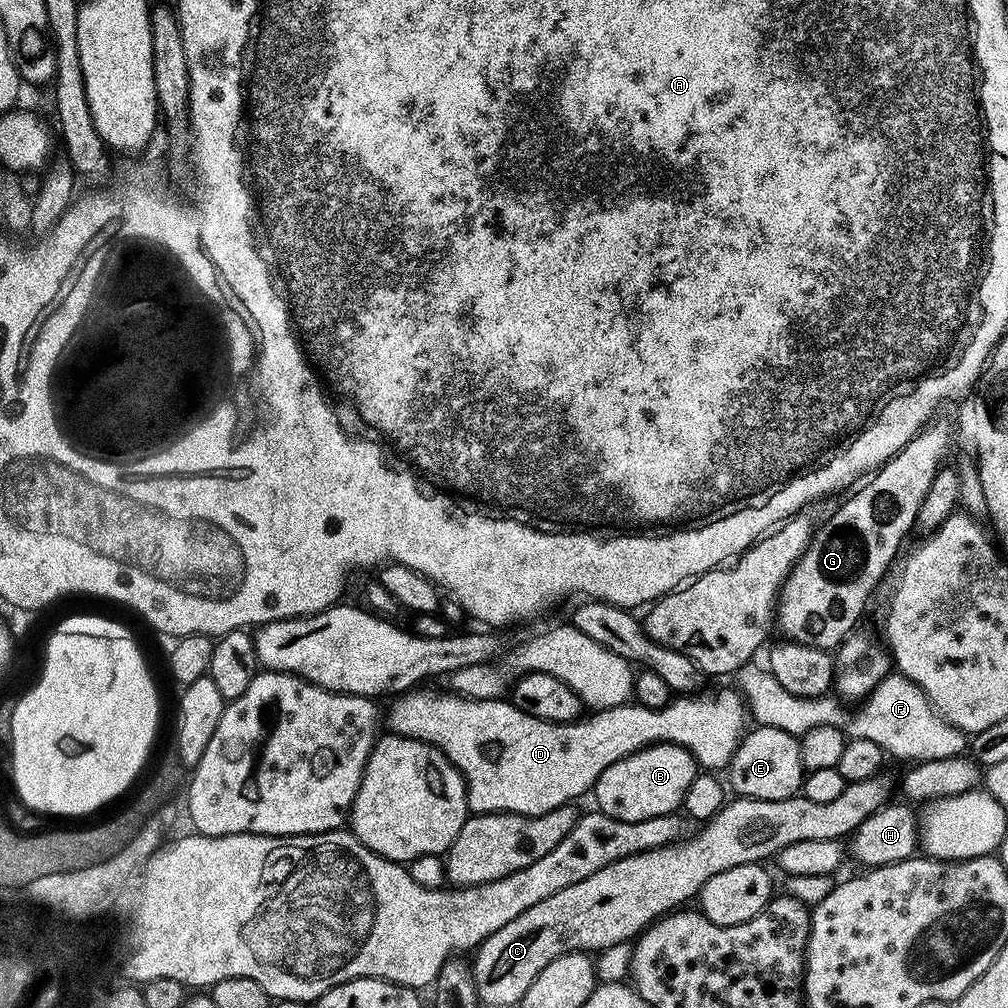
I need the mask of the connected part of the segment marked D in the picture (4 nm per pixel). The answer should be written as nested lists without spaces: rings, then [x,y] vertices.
[[[735,687],[732,688],[712,692],[709,696],[680,694],[661,708],[647,708],[635,702],[627,702],[612,709],[593,711],[588,714],[592,716],[569,720],[567,724],[534,718],[534,714],[526,714],[504,698],[469,700],[448,690],[409,690],[386,712],[386,724],[388,720],[392,727],[389,729],[397,736],[434,745],[460,771],[464,787],[468,789],[469,813],[513,812],[519,816],[541,816],[558,806],[576,802],[583,792],[591,793],[606,766],[614,766],[614,762],[652,744],[676,744],[679,748],[685,748],[701,769],[727,769],[746,731],[746,701]]]

